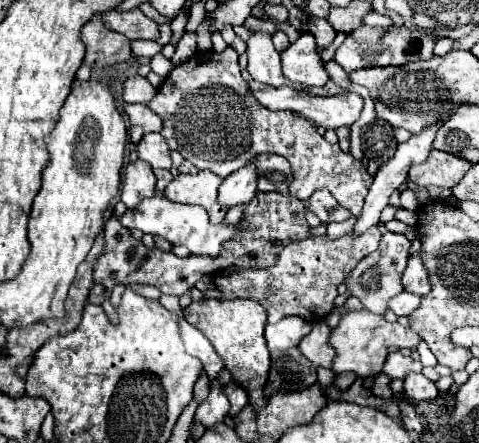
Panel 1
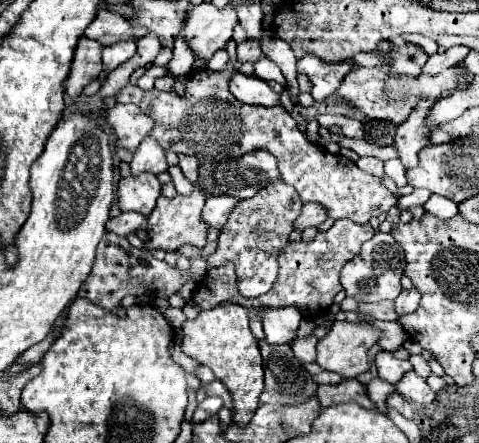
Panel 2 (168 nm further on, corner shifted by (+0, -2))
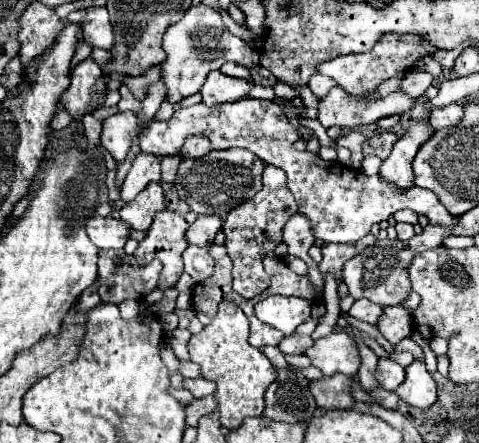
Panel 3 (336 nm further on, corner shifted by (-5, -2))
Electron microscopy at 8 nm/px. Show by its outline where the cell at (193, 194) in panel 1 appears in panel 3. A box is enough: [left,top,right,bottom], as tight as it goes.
[135,210,189,290]

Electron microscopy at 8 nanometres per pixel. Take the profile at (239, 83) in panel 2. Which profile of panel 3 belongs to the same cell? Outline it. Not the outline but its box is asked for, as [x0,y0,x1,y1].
[199,70,255,106]

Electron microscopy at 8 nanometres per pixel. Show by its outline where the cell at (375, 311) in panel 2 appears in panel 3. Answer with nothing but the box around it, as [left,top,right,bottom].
[349,298,385,324]

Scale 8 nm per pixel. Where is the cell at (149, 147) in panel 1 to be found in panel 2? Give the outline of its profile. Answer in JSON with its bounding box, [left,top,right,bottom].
[130,136,168,176]

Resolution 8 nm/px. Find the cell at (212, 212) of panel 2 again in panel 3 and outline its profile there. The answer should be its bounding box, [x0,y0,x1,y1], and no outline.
[187,216,223,246]

